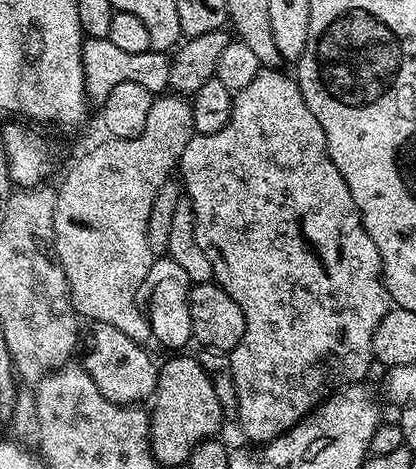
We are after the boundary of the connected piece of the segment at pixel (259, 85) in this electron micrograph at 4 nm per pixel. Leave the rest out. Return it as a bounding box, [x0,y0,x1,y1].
[179,67,391,446]

